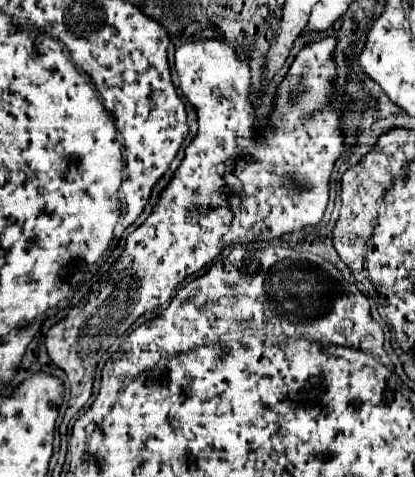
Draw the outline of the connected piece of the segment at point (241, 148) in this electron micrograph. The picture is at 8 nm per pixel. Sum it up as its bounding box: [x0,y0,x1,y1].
[46,35,354,409]

